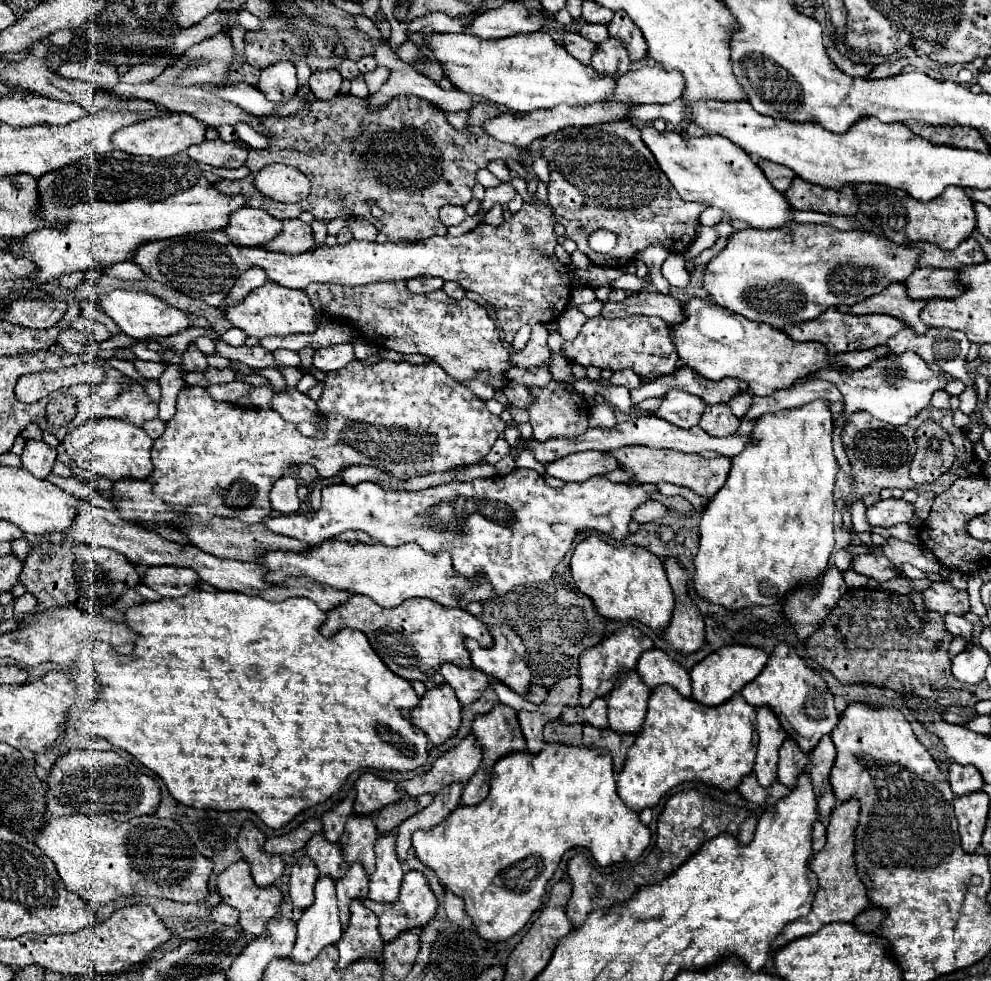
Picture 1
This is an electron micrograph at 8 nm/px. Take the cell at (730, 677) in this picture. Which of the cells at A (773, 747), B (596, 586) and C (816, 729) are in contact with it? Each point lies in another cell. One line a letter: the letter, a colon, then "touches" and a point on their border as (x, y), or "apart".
A: apart
B: apart
C: touches (757, 675)

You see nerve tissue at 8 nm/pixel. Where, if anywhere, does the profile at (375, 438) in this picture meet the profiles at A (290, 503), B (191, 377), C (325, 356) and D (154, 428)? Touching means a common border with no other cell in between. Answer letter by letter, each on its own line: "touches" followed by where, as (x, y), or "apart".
A: touches (270, 492)
B: touches (195, 385)
C: touches (341, 367)
D: touches (162, 432)

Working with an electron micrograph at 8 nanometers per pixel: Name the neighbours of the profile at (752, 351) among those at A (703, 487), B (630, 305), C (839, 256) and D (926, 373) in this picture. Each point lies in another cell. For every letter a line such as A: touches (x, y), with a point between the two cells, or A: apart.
A: apart
B: touches (683, 317)
C: touches (742, 315)
D: touches (829, 368)

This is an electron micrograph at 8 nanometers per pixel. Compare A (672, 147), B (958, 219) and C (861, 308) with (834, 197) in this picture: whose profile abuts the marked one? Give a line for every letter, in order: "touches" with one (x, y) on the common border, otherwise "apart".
A: touches (788, 202)
B: touches (856, 198)
C: apart

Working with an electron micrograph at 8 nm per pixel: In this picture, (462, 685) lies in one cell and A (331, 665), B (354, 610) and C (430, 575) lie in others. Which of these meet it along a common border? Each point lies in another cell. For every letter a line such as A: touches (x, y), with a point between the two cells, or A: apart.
A: apart
B: touches (454, 665)
C: apart

